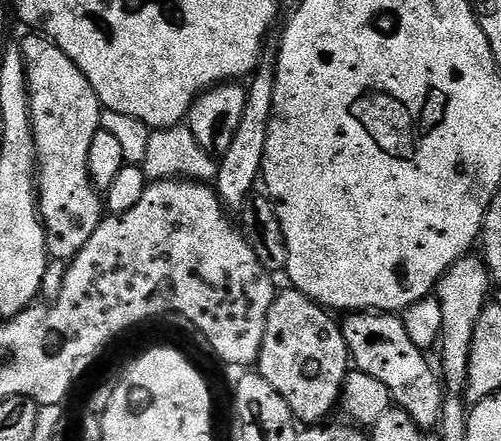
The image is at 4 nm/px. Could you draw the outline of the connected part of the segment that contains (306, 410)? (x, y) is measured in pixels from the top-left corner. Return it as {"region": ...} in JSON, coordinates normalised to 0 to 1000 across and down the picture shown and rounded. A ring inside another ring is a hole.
{"region":[[[585,651],[557,662],[535,710],[535,741],[511,821],[511,844],[567,905],[597,957],[627,959],[635,937],[659,937],[677,916],[683,878],[703,837],[683,739],[635,685]]]}

